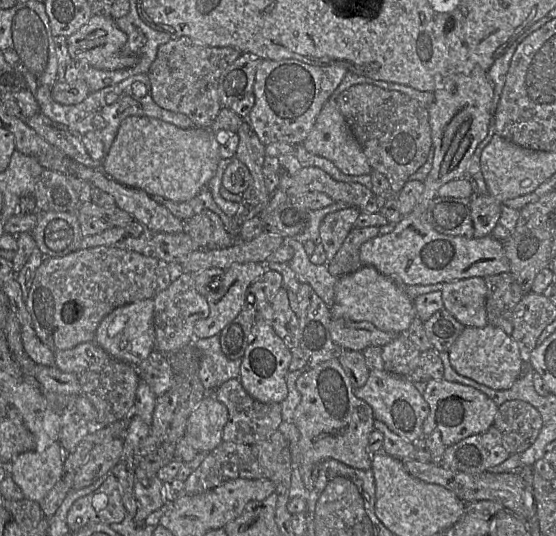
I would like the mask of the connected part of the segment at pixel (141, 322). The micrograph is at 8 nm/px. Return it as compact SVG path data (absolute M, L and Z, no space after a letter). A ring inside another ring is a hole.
M143 299L113 310L100 322L94 342L115 360L139 365L155 350L154 300Z

